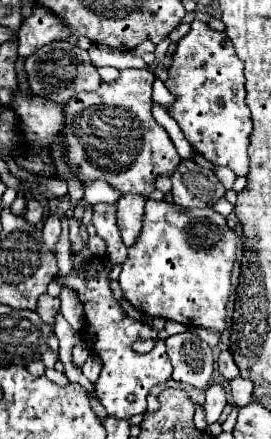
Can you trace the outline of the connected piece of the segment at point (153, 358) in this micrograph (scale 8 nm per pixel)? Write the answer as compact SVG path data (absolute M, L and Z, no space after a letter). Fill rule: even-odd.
M96 204L94 206L94 216L92 224L96 226L96 234L104 238L106 242L106 254L102 258L92 258L84 262L80 274L76 270L70 270L66 276L58 276L58 284L74 290L82 302L84 308L84 332L92 334L94 338L94 354L102 360L102 372L100 378L96 380L96 392L98 400L106 408L110 416L116 418L132 418L134 414L144 414L146 412L146 398L150 390L158 384L164 384L172 376L172 364L166 356L166 346L162 340L158 340L158 330L150 328L148 324L130 318L118 300L112 296L110 290L110 272L116 264L124 264L128 256L128 248L120 240L120 230L116 226L116 206L114 204ZM138 338L154 338L156 346L148 354L136 354L132 350L134 340ZM128 394L134 394L136 400L128 402Z

